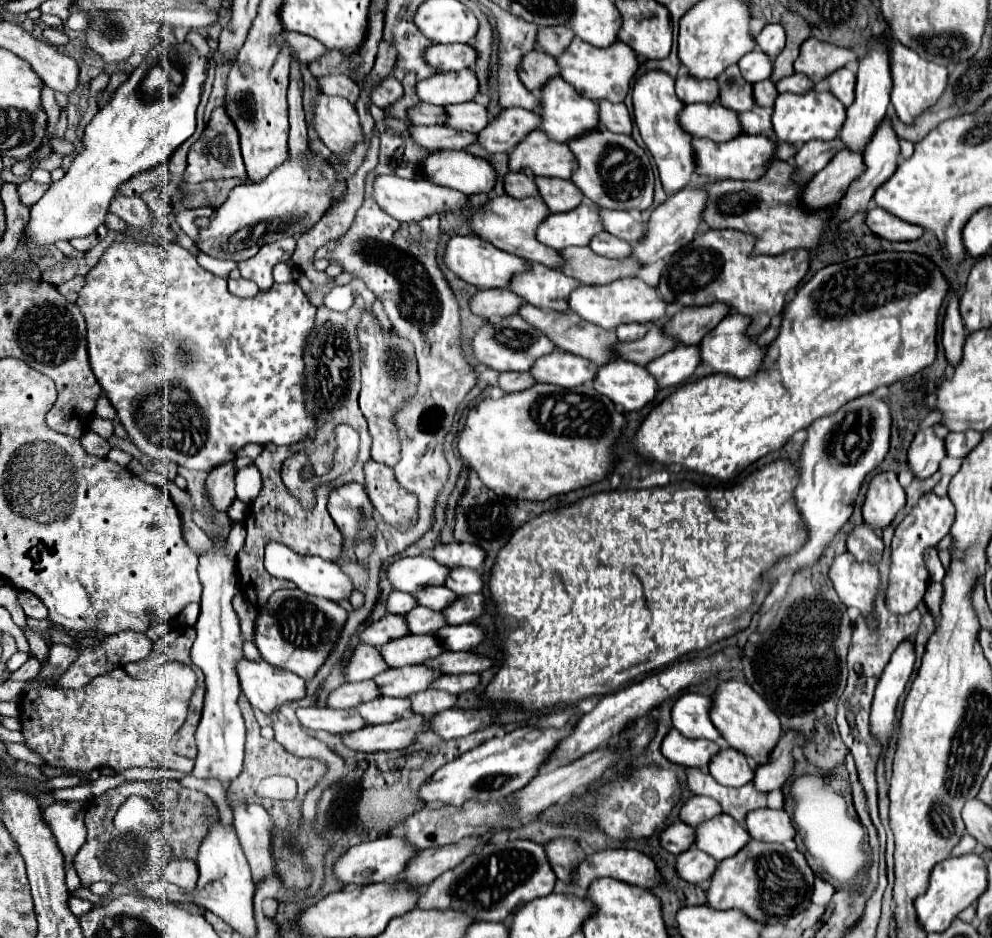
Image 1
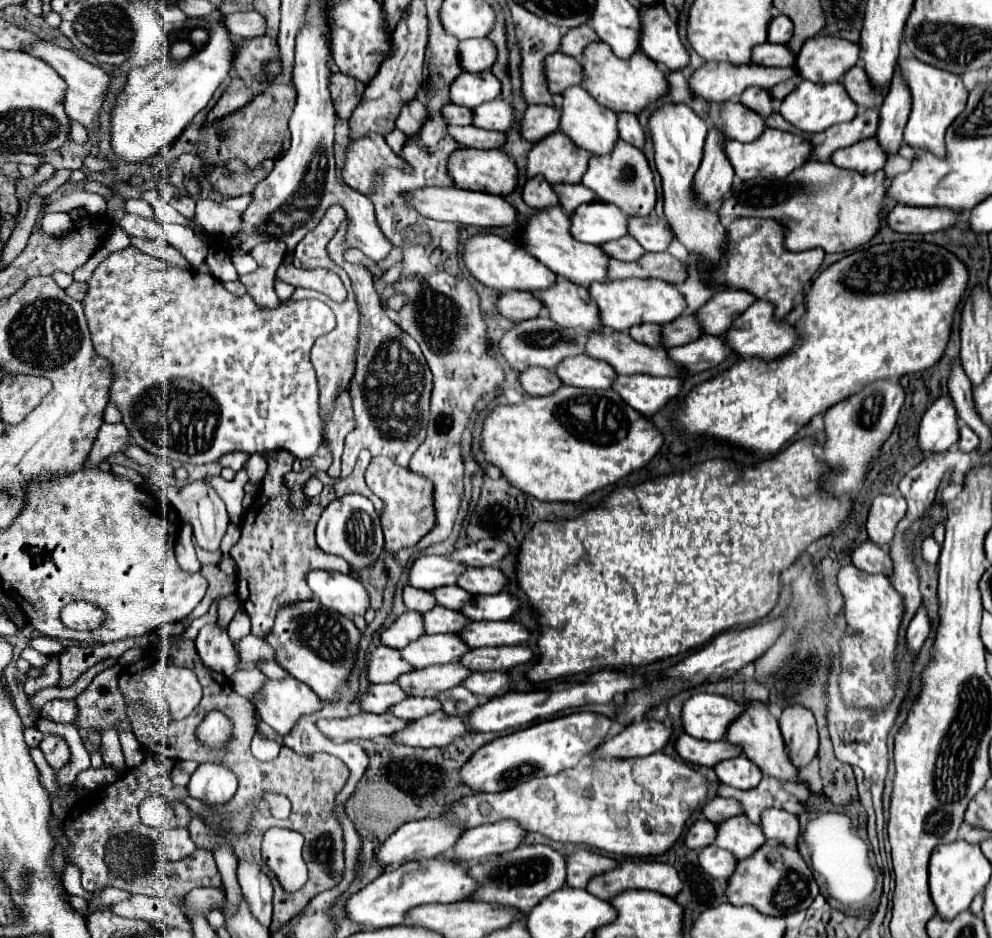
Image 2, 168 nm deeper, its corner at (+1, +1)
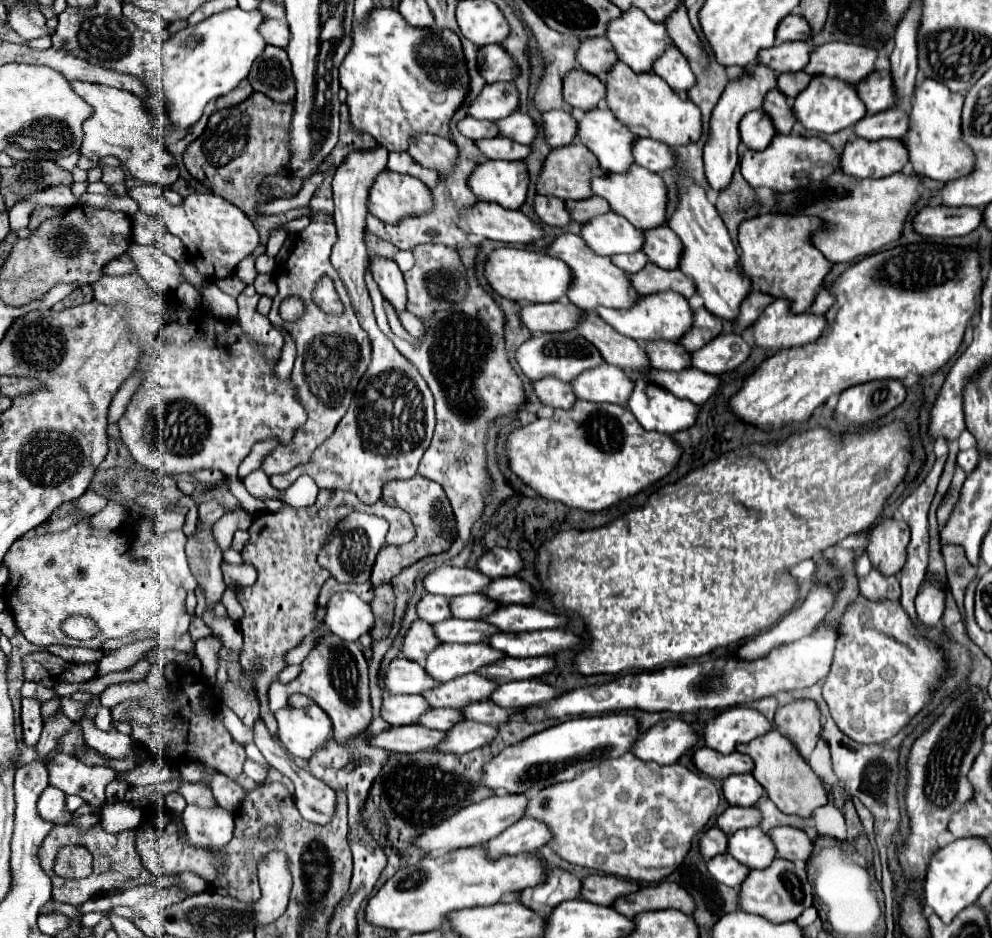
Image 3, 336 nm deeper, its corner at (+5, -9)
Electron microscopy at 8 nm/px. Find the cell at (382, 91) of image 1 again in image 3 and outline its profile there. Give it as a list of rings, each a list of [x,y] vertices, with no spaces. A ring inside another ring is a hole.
[[[420,134],[412,140],[412,146],[408,148],[408,154],[422,164],[424,168],[432,168],[444,176],[452,174],[456,162],[458,162],[458,148],[446,138],[434,136],[434,134]]]

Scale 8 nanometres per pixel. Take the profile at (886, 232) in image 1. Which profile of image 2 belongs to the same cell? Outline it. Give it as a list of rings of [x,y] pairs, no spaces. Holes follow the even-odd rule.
[[[902,204],[886,214],[888,226],[900,234],[938,232],[952,226],[958,218],[960,216],[952,216],[952,212],[940,212],[940,208],[908,208]]]

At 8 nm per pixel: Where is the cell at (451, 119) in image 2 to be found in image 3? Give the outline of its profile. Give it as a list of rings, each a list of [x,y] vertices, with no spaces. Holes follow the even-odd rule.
[[[466,116],[462,122],[458,122],[458,130],[470,138],[470,140],[482,140],[482,138],[496,138],[500,132],[494,122],[490,120],[476,120],[472,116]]]

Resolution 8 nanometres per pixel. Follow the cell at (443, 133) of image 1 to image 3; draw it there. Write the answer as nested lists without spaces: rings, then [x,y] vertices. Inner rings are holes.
[[[498,136],[498,138],[486,138],[486,140],[478,140],[476,146],[490,158],[490,160],[524,160],[532,148],[518,144],[510,138]]]

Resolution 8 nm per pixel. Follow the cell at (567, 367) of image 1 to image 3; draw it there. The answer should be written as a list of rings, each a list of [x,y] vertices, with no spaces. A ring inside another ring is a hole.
[[[604,362],[602,366],[580,374],[580,378],[572,382],[572,388],[582,400],[626,406],[634,390],[634,380],[618,366]]]

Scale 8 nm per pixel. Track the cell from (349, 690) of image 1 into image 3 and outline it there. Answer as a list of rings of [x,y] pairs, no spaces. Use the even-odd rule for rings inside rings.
[[[404,694],[404,696],[388,696],[382,704],[382,716],[392,726],[414,724],[418,718],[430,710],[430,704],[424,696]]]

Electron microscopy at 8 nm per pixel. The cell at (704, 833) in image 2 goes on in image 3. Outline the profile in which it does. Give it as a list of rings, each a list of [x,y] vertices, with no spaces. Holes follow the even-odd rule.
[[[710,828],[700,838],[700,854],[704,854],[706,860],[724,854],[728,850],[728,836],[720,828]]]

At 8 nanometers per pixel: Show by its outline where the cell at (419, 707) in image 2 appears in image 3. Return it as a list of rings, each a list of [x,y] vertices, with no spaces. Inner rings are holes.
[[[432,708],[432,710],[428,710],[428,714],[424,714],[424,718],[420,718],[418,724],[448,732],[452,726],[460,724],[462,720],[466,720],[462,710],[452,710],[452,708]]]

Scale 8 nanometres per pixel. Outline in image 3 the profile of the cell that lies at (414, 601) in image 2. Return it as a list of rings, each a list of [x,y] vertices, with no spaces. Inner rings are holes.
[[[426,594],[420,602],[418,602],[418,616],[430,624],[442,622],[452,618],[450,612],[450,600],[446,596],[434,596],[434,594]]]

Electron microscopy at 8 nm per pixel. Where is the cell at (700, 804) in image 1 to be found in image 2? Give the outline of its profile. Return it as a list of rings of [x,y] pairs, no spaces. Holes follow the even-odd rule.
[[[714,796],[712,800],[708,800],[704,806],[702,806],[702,816],[706,820],[710,820],[712,824],[720,824],[732,816],[738,816],[742,814],[742,808],[736,800],[732,798],[720,798],[720,796]]]

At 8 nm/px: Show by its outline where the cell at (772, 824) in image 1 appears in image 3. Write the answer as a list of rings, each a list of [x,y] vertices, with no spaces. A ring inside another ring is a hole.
[[[780,826],[780,828],[774,828],[770,832],[770,836],[772,836],[772,842],[774,842],[780,858],[790,860],[790,862],[796,862],[796,860],[808,862],[814,844],[806,836],[806,832],[802,832],[798,828]]]

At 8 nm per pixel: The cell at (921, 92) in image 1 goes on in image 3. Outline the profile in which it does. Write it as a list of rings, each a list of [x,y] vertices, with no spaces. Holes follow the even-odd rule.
[[[928,78],[916,88],[910,112],[910,130],[904,136],[906,148],[910,152],[910,162],[916,174],[940,182],[950,182],[972,172],[976,156],[972,148],[962,140],[962,128],[960,128],[962,104],[964,96],[958,92],[950,92],[948,86],[944,86],[942,82]]]

